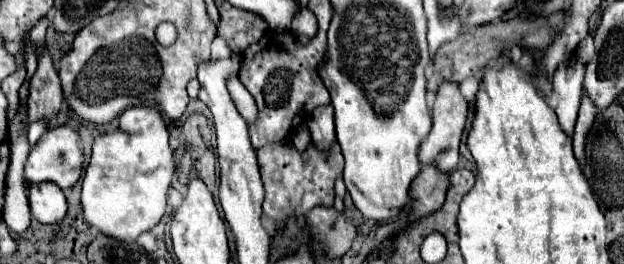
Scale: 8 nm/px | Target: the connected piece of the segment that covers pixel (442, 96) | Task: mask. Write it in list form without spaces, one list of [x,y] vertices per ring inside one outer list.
[[[440,86],[432,106],[432,130],[420,144],[418,160],[422,164],[434,164],[440,172],[446,172],[446,174],[454,170],[458,164],[458,146],[464,132],[466,116],[468,116],[468,102],[462,98],[458,86]]]

